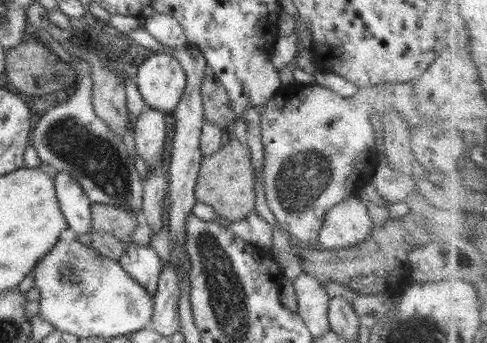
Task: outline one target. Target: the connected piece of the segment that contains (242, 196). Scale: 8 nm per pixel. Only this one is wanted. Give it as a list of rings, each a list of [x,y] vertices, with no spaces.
[[[229,136],[219,151],[203,158],[194,189],[194,198],[208,204],[217,215],[229,221],[243,220],[254,211],[256,199],[254,171],[247,144]]]

